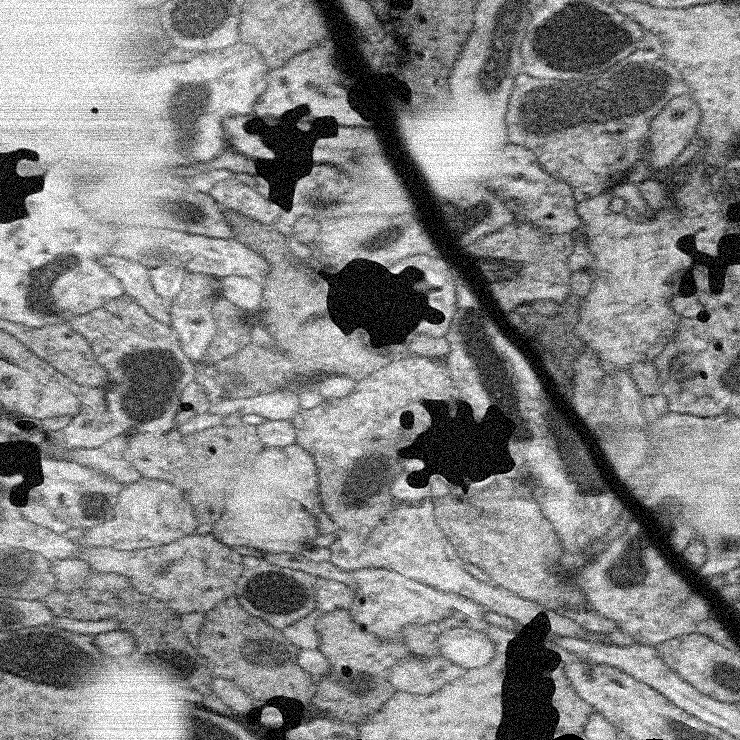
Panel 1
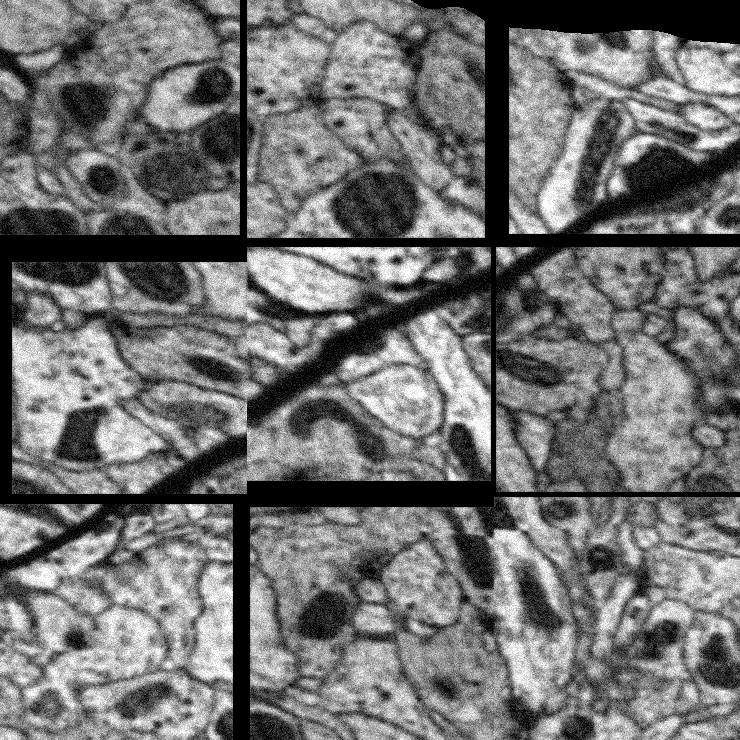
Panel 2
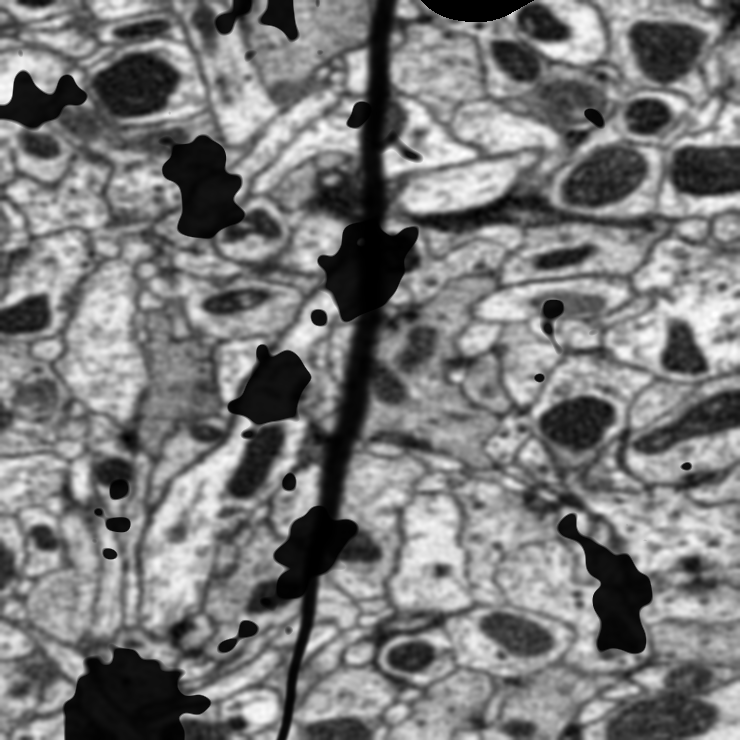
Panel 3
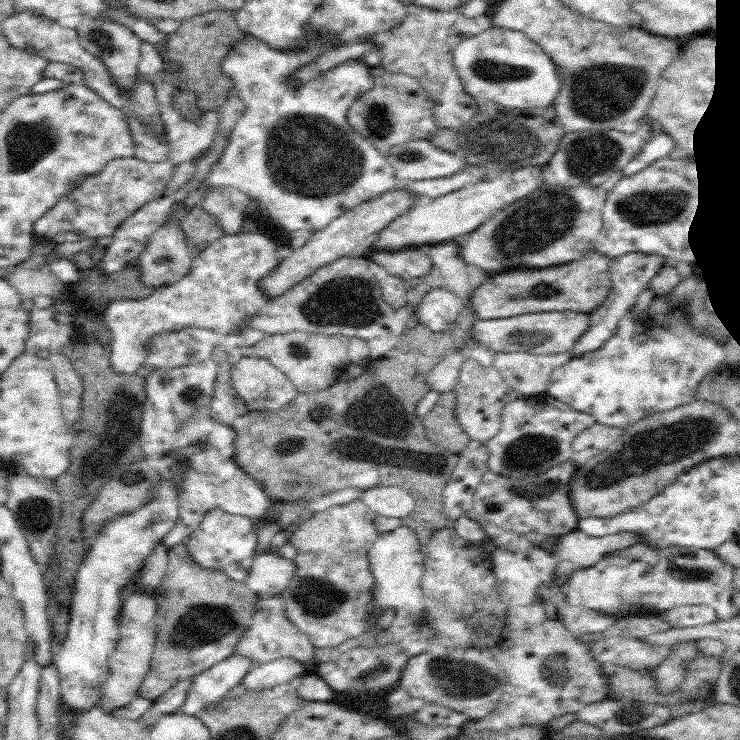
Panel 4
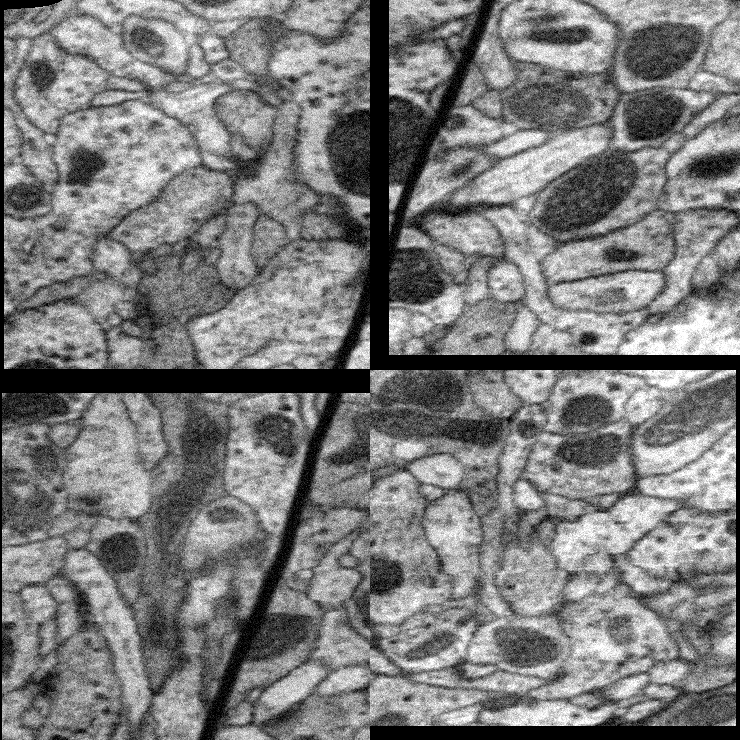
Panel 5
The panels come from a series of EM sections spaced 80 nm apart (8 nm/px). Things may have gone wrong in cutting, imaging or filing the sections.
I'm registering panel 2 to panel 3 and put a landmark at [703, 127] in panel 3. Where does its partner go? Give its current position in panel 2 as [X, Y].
[47, 187]

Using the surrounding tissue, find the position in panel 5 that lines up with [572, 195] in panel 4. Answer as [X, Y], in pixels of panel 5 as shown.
[633, 156]

